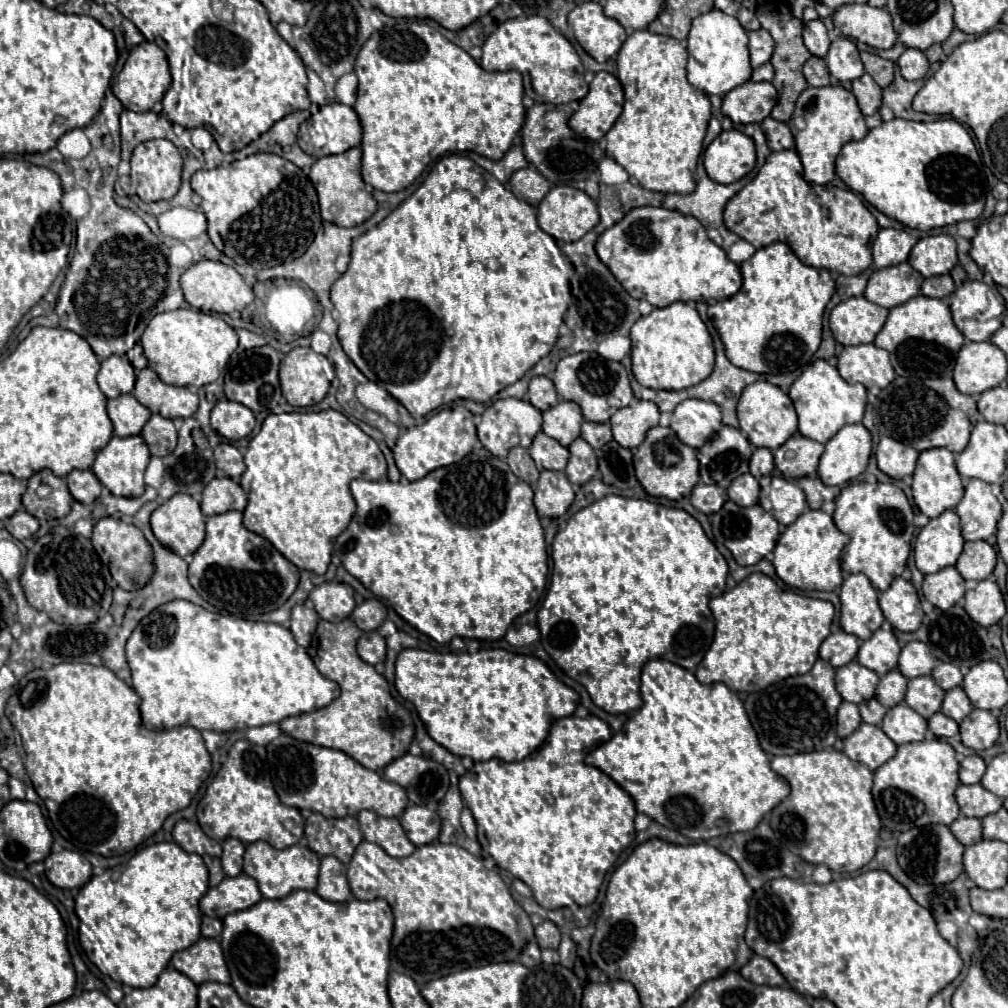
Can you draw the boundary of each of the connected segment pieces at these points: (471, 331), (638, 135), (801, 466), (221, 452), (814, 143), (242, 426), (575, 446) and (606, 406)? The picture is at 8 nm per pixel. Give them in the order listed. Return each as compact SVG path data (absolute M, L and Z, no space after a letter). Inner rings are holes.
M451 154L443 156L431 168L423 184L383 222L353 240L349 268L331 286L331 302L339 312L339 342L345 354L371 382L375 382L377 386L383 384L383 388L395 400L399 400L413 418L421 418L443 404L463 398L487 404L499 390L517 382L529 368L533 368L543 356L547 356L555 346L567 306L578 300L571 292L571 280L574 275L572 264L564 256L555 239L539 228L533 206L529 206L525 200L515 198L497 178L493 178L493 174L481 170L481 166L477 166L471 158Z
M635 30L633 34L629 34L617 54L617 78L625 92L625 104L621 116L617 118L613 128L605 134L605 142L607 142L605 152L609 152L609 156L617 160L629 172L629 176L635 178L643 188L663 194L693 192L695 186L693 172L697 168L697 160L703 148L703 138L711 118L709 98L687 82L685 76L687 58L689 52L683 42L671 36L653 34L649 30Z
M793 434L783 446L779 446L775 456L775 468L785 478L803 478L817 472L819 456L823 454L823 444L809 440L801 434Z
M221 442L215 448L215 466L217 466L217 470L221 470L225 476L229 476L233 480L239 480L239 476L245 472L241 452L229 442Z
M841 86L803 90L797 98L789 128L795 138L795 150L803 162L803 178L811 184L831 182L835 176L835 158L841 152L843 144L861 140L867 134L867 126L855 96Z
M221 398L211 412L211 426L223 438L239 440L251 434L255 426L255 416L247 406Z
M577 438L569 446L569 452L571 452L571 458L569 458L569 464L565 468L565 474L567 474L571 484L581 486L581 484L589 482L595 476L597 458L593 454L593 448L583 438Z
M579 352L559 360L553 384L563 400L573 400L581 406L585 420L609 422L609 418L621 408L633 402L633 392L627 380L627 372L621 362L609 362L597 352Z

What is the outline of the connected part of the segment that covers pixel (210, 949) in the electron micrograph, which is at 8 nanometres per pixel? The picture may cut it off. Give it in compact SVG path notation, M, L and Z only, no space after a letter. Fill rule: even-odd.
M199 938L189 948L175 952L171 958L171 964L189 976L195 984L203 982L223 982L229 984L229 970L221 952L221 946L213 938Z

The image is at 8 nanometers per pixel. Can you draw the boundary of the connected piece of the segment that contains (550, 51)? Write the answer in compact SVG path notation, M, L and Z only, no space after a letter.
M543 16L513 18L499 24L483 44L483 56L479 60L485 70L517 70L523 74L525 96L535 102L569 104L581 100L587 94L585 68L573 48L573 44L555 32L555 28Z

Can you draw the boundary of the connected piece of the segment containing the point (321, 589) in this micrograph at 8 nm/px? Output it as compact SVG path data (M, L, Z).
M325 582L321 586L315 586L309 594L309 600L313 602L317 614L323 620L329 622L341 622L347 618L355 608L353 588L343 582Z

